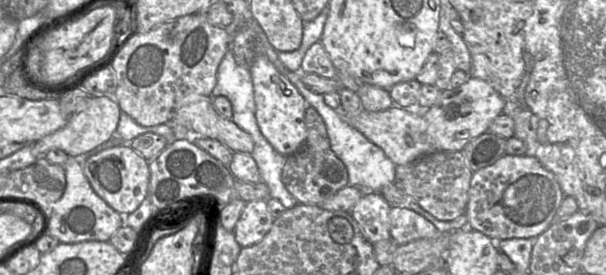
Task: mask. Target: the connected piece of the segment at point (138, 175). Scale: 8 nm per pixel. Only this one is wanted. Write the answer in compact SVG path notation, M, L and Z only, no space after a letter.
M130 144L113 146L90 156L86 153L75 158L81 164L95 193L118 213L134 212L148 195L149 162L131 148Z

